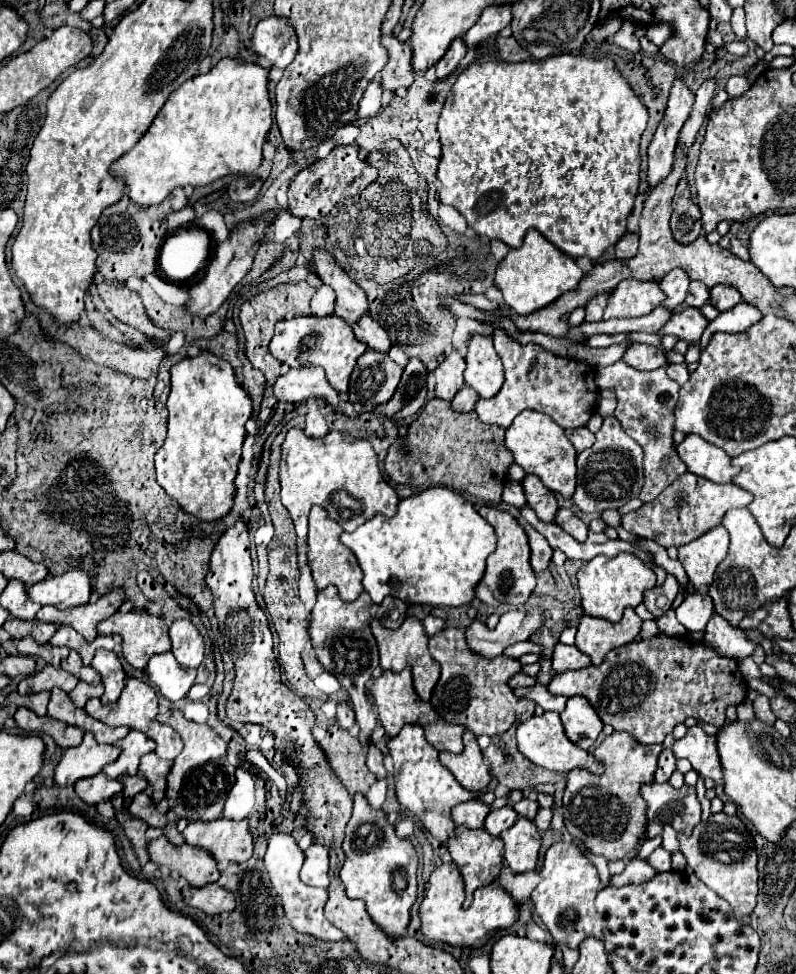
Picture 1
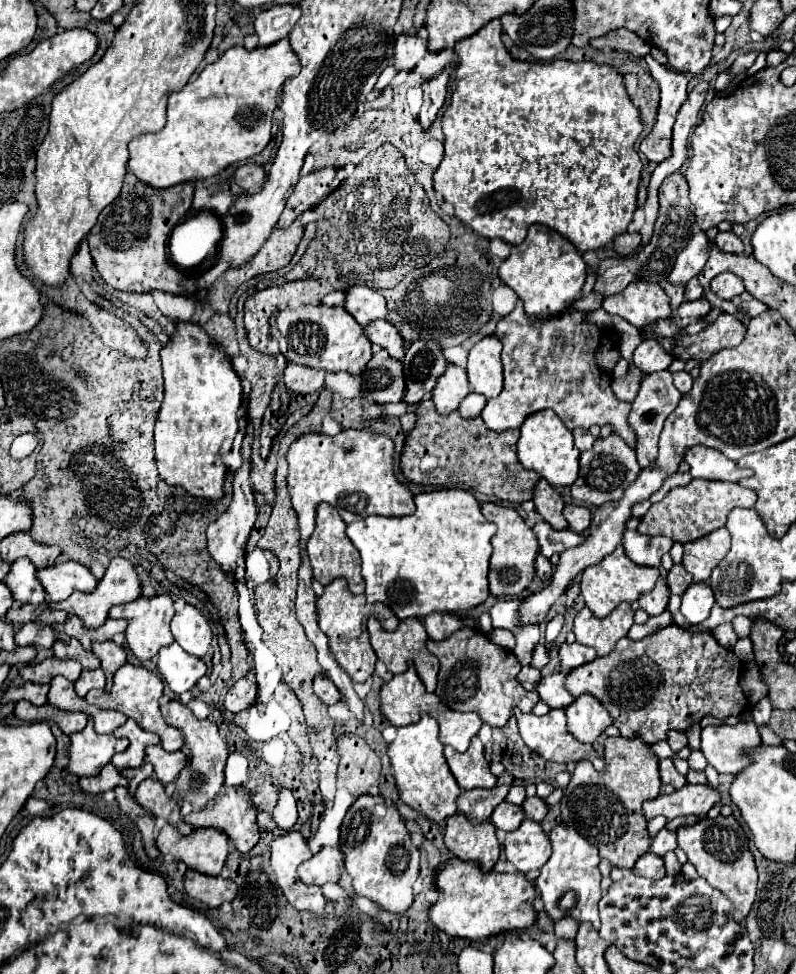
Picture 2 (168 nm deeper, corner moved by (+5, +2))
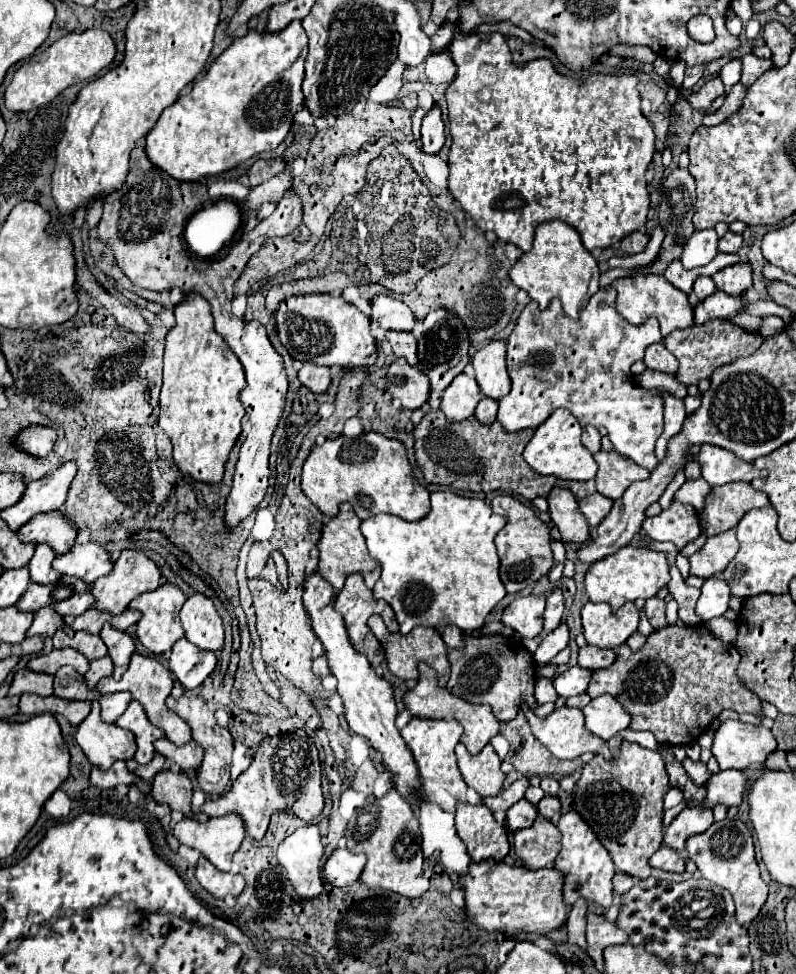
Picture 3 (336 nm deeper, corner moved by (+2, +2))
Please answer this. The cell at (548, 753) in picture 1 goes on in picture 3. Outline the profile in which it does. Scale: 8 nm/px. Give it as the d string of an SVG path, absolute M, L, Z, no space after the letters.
M525 708L525 714L527 714L527 720L531 724L531 730L535 734L535 738L545 744L549 748L549 752L557 758L577 758L585 752L593 752L593 754L603 754L607 760L613 758L611 750L607 748L607 742L597 738L595 734L591 734L587 728L585 728L585 718L583 718L583 712L579 708L557 708L553 710L549 716L545 718L539 718L533 714L531 708Z

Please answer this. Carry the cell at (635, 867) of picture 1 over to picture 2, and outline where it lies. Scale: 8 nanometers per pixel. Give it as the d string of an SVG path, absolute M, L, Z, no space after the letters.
M646 852L644 856L638 858L636 866L632 868L632 874L658 880L658 878L662 878L662 876L666 874L666 870L664 870L664 862L662 862L662 858L658 858L658 856Z

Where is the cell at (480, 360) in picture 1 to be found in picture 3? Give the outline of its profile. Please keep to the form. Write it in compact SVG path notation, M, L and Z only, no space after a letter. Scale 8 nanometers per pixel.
M497 340L477 350L477 354L471 358L471 364L475 368L475 380L487 398L499 400L511 390L511 378L507 374L505 356L505 342Z

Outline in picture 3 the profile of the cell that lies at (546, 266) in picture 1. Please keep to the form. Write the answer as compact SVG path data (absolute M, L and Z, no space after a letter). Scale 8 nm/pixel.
M553 220L537 226L533 248L519 258L519 262L509 270L509 276L521 290L531 296L531 300L539 302L541 308L547 308L551 300L559 296L564 313L576 320L591 280L599 276L599 266L583 246L577 230L561 220Z

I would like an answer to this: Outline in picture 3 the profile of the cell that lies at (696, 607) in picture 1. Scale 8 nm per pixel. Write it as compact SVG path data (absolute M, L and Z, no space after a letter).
M719 576L707 578L701 588L701 598L697 602L695 612L697 612L697 616L701 616L701 620L721 616L729 608L729 598L731 598L731 590L723 578L719 578Z

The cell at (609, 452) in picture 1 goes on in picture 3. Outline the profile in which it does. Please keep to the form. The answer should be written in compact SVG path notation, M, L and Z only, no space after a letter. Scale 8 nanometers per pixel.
M597 452L595 462L599 464L599 472L595 476L595 486L599 494L605 494L611 500L623 496L623 492L637 480L649 478L649 470L637 466L633 460L623 458L617 452Z

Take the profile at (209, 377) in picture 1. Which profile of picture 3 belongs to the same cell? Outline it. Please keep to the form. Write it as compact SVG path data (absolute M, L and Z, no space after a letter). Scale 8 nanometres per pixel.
M191 292L175 306L177 324L167 334L163 356L163 388L159 426L173 442L177 468L196 481L220 484L227 456L241 434L245 408L239 392L245 388L245 374L239 358L223 342L213 326L209 302Z

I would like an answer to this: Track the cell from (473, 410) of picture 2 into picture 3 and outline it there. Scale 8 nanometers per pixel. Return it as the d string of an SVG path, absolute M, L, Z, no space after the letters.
M483 398L475 410L475 418L481 422L481 424L493 424L495 418L497 418L497 410L499 410L499 404L497 400L491 400L491 398Z

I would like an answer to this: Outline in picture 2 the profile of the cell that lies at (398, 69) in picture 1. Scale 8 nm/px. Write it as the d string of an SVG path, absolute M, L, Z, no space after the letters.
M396 36L396 44L394 44L394 66L398 70L412 70L418 60L426 54L426 40L420 40L416 36Z

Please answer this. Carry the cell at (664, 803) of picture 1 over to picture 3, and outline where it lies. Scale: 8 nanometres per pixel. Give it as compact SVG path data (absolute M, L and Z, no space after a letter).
M725 770L713 774L713 778L705 784L707 798L701 806L713 808L717 804L739 806L743 802L743 792L747 788L747 778L741 770Z

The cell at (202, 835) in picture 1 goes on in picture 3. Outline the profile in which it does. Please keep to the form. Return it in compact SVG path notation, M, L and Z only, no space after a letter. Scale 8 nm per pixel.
M295 728L275 734L263 742L253 756L251 766L231 784L231 790L219 796L219 800L207 800L201 810L211 818L237 812L245 820L247 834L253 840L261 840L267 832L269 818L275 812L291 812L305 822L313 822L323 812L325 800L321 790L321 774L323 768L315 742L305 730Z

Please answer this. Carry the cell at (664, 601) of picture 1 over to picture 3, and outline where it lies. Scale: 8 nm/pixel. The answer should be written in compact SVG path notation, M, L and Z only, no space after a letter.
M659 598L647 600L647 604L645 604L645 614L647 614L647 620L651 622L651 626L653 626L655 630L667 626L667 620L665 620L665 600L659 600Z

